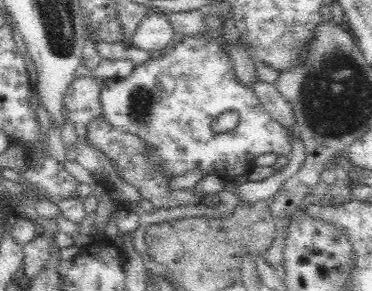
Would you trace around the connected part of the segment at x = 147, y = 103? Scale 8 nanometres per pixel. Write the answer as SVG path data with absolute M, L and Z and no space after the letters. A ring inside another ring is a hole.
M210 35L178 37L160 57L135 65L130 75L119 79L106 79L102 84L100 106L104 122L122 132L139 136L145 144L151 146L147 152L149 164L161 172L167 172L169 178L182 176L190 170L200 170L204 175L216 175L223 181L233 181L235 176L247 175L252 171L256 166L254 159L260 154L289 154L292 150L287 130L266 112L253 89L244 87L236 79L229 54ZM160 73L174 78L176 87L171 94L158 91L157 79ZM228 110L236 110L240 114L238 126L230 132L212 131L212 118Z

